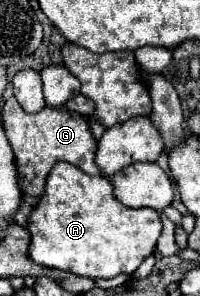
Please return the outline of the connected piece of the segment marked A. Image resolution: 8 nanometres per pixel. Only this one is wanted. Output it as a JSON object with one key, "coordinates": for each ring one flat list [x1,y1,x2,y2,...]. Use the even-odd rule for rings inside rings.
{"coordinates":[[59,162,47,176,47,186,37,206,29,214,27,230,31,234,29,256,41,266,67,270,87,278,115,278,117,274,131,274,155,250,161,236,161,220,155,210,127,208,113,196,113,186,105,176,89,176,69,162]]}

